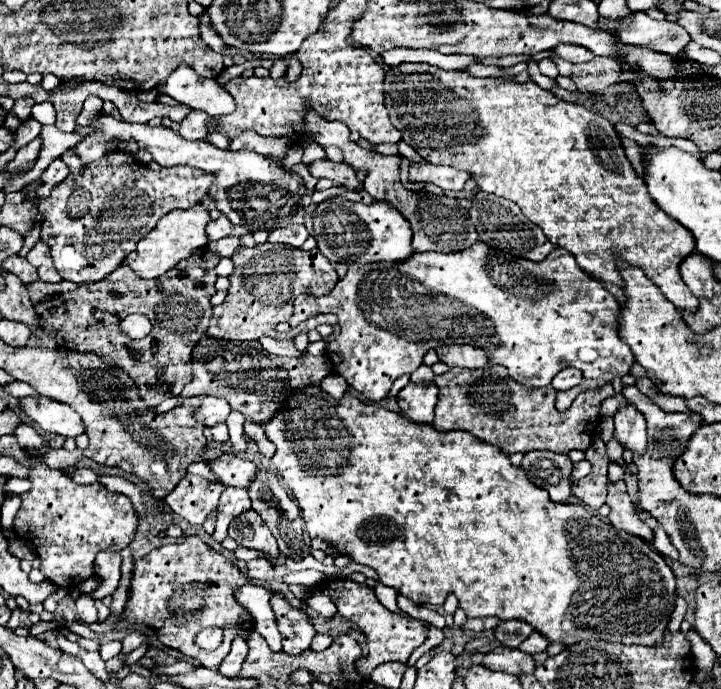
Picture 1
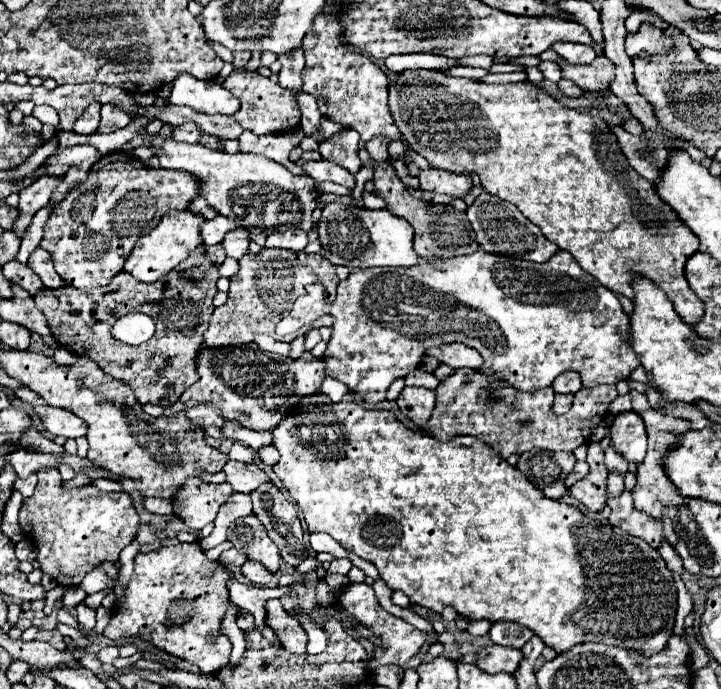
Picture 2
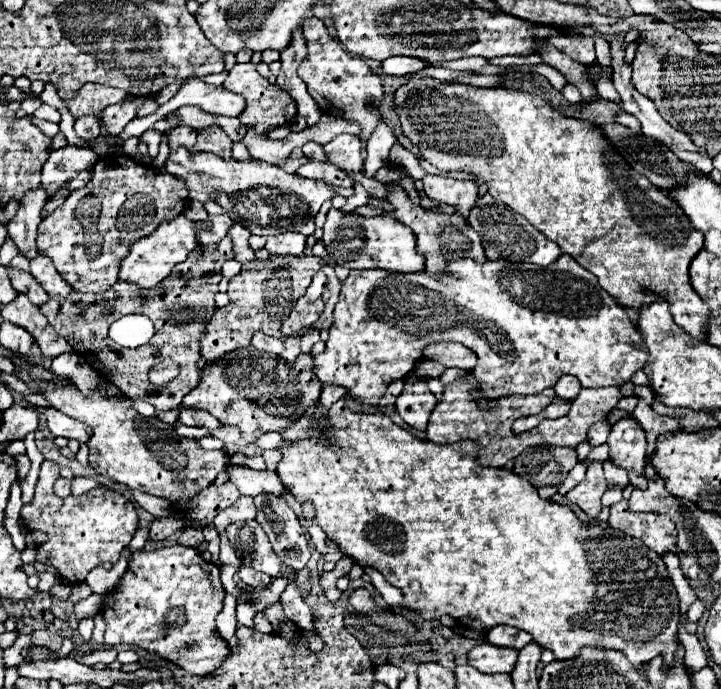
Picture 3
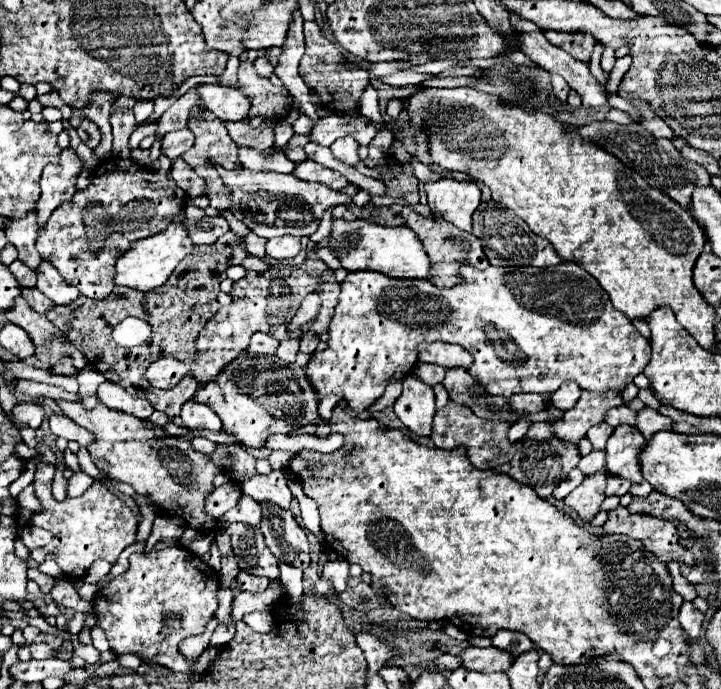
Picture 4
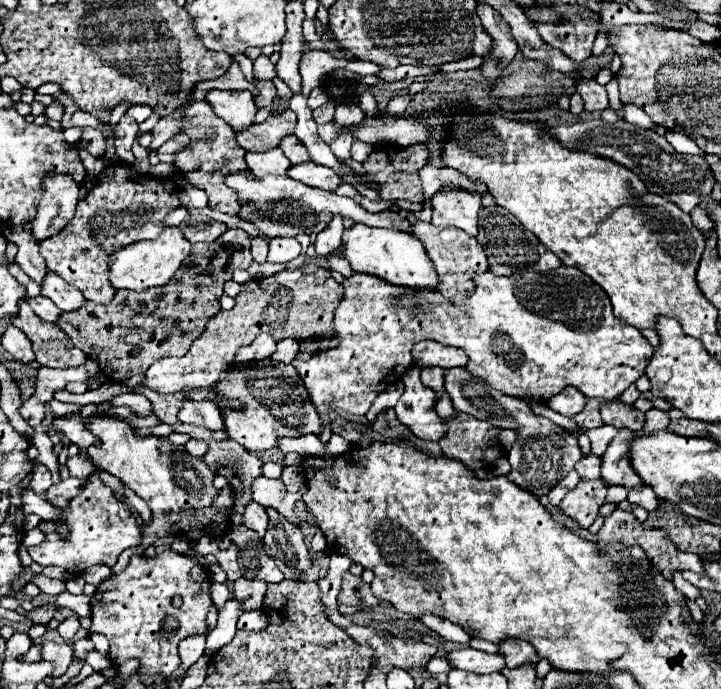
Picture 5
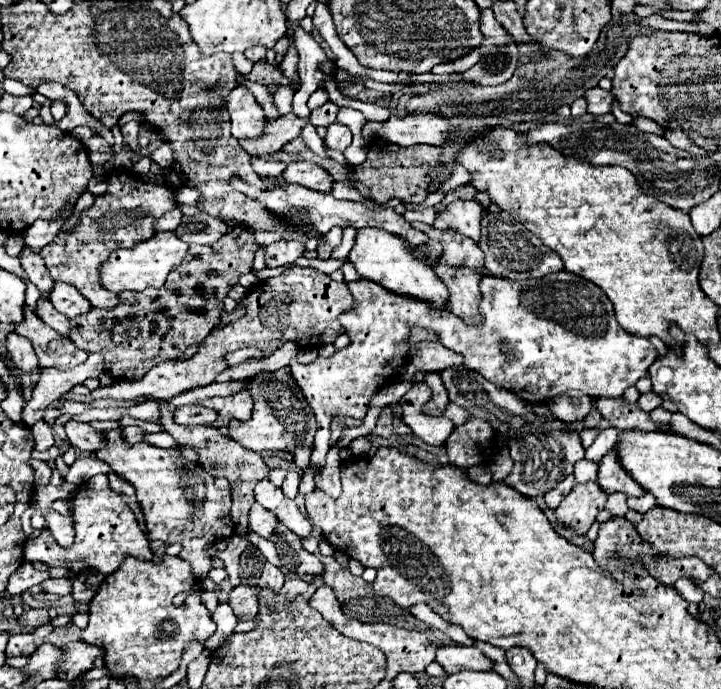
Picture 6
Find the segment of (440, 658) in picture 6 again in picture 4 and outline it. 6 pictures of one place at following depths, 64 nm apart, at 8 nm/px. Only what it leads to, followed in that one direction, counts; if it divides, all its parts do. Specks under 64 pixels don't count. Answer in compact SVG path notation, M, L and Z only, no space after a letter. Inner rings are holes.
M468 646L464 652L460 652L460 662L468 670L476 672L506 672L512 666L512 656L504 650L498 650L494 646L490 648L474 648Z

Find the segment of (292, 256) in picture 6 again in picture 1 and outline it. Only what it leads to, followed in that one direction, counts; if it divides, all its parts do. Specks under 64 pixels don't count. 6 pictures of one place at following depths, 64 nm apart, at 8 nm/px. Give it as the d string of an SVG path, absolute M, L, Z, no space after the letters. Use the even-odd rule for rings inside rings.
M290 224L286 228L276 228L268 234L268 242L276 244L286 244L292 248L302 248L302 244L308 240L308 230L302 224Z

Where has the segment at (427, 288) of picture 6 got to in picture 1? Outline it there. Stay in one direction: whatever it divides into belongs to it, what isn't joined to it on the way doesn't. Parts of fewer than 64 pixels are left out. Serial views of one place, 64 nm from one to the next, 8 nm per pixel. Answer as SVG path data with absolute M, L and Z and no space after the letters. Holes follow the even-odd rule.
M330 198L316 206L314 230L318 250L330 262L404 262L414 254L412 228L404 216L400 216L400 212L396 212L388 202L374 202L366 206L342 198Z

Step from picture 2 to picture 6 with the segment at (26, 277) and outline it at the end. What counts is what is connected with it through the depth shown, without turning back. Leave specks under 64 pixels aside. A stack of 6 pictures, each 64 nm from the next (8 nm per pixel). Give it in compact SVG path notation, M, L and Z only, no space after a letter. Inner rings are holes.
M40 300L38 302L38 318L42 318L50 328L54 328L58 334L62 336L70 336L70 322L64 314L56 312L56 308L52 308L52 304L48 300Z

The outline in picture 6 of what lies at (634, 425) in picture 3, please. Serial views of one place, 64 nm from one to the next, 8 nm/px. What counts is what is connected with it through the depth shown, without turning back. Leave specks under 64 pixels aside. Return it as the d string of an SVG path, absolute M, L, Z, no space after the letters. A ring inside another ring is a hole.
M610 452L602 458L600 468L598 468L598 484L606 494L622 492L626 496L636 496L636 498L644 494L640 484L636 484L632 476L620 468L616 452Z

